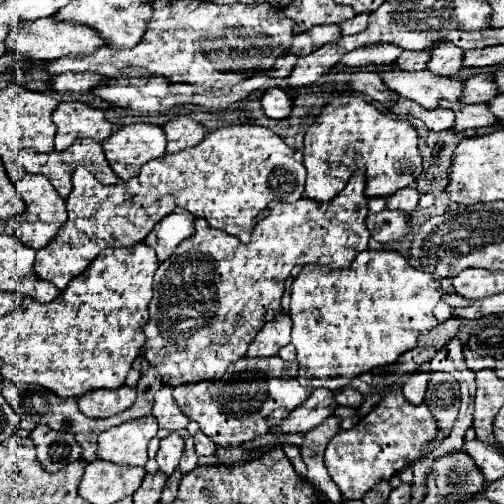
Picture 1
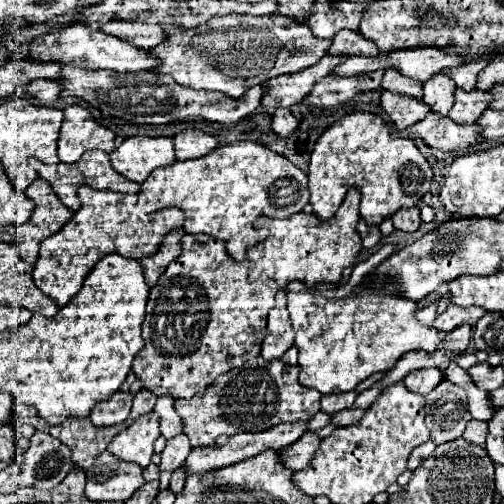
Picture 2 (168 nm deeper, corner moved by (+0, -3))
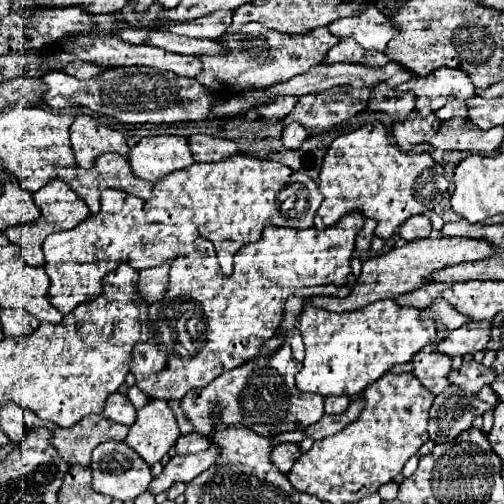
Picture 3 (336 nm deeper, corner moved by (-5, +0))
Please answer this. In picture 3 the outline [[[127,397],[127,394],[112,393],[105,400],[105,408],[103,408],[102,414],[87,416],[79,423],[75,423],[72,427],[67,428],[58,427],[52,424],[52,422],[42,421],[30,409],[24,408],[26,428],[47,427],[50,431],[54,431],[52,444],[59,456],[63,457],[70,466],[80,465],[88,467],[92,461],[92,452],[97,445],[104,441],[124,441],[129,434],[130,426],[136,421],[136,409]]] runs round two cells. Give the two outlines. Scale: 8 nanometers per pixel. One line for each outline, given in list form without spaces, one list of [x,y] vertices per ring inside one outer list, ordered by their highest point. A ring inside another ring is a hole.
[[[112,393],[105,400],[102,415],[113,423],[126,426],[133,425],[136,421],[136,409],[127,397],[127,394]]]
[[[24,408],[24,420],[27,429],[47,427],[50,431],[54,431],[52,440],[53,447],[55,447],[59,456],[63,457],[70,466],[90,466],[92,461],[92,452],[97,445],[104,441],[124,441],[129,434],[130,429],[130,426],[108,421],[108,419],[106,419],[102,414],[87,416],[83,418],[83,420],[79,421],[79,423],[75,423],[72,427],[61,428],[52,424],[52,422],[42,421],[42,419],[36,417],[35,413],[31,412],[30,409]]]

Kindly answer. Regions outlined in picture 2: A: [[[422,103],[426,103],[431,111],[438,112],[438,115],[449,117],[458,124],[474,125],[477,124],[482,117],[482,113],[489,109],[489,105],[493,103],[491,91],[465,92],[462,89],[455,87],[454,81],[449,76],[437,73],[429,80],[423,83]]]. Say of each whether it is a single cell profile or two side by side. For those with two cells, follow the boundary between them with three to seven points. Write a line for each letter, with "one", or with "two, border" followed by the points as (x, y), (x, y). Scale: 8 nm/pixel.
A: two, border (457, 88), (454, 91), (454, 102), (448, 112), (449, 116)

